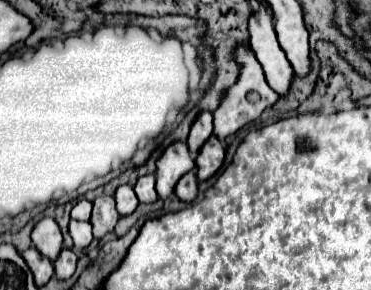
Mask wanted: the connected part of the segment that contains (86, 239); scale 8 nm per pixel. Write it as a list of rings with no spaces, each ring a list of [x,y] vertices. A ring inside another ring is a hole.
[[[71,221],[69,223],[69,233],[71,233],[77,249],[85,249],[93,241],[93,227],[85,221]]]

